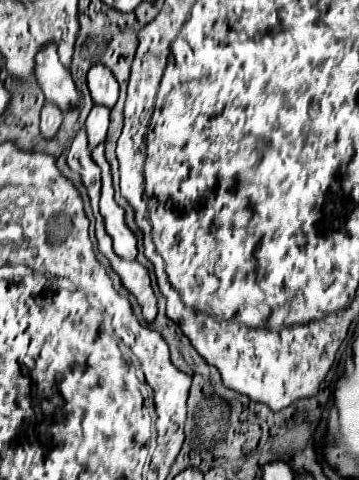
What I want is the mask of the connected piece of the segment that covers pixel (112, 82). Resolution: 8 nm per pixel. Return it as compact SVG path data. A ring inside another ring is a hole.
M93 65L87 73L89 77L89 91L95 105L105 105L109 109L115 107L119 99L119 83L111 75L111 71L105 65Z

